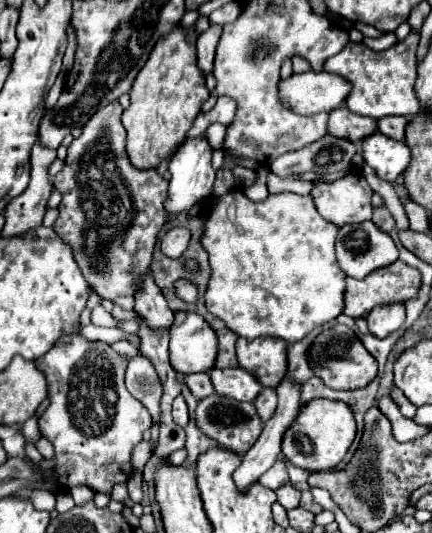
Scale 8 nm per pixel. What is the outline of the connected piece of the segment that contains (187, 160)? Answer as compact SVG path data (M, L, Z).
M206 136L190 138L178 148L178 152L174 154L174 158L168 164L168 170L172 174L170 188L168 188L168 202L164 206L168 218L172 218L180 212L188 212L198 200L210 196L212 184L214 184L214 178L216 178L216 172L210 166L210 158L212 158L212 148L210 148Z

